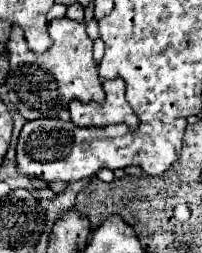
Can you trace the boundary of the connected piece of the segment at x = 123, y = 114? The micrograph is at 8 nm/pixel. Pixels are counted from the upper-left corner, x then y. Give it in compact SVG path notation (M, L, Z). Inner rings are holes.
M110 79L104 83L106 89L106 101L102 105L98 103L80 103L80 101L72 101L68 111L72 115L72 123L78 127L108 127L108 125L118 125L118 123L126 123L128 129L138 129L138 117L134 115L132 107L128 105L126 97L124 97L124 81L122 79Z

